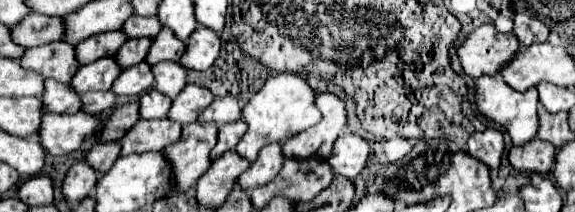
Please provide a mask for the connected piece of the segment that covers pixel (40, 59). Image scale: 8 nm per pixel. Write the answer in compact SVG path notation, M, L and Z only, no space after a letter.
M61 41L27 49L25 55L19 59L19 63L21 67L33 69L39 75L51 77L59 83L69 83L69 79L73 77L73 71L77 71L79 67L75 59L75 49Z

